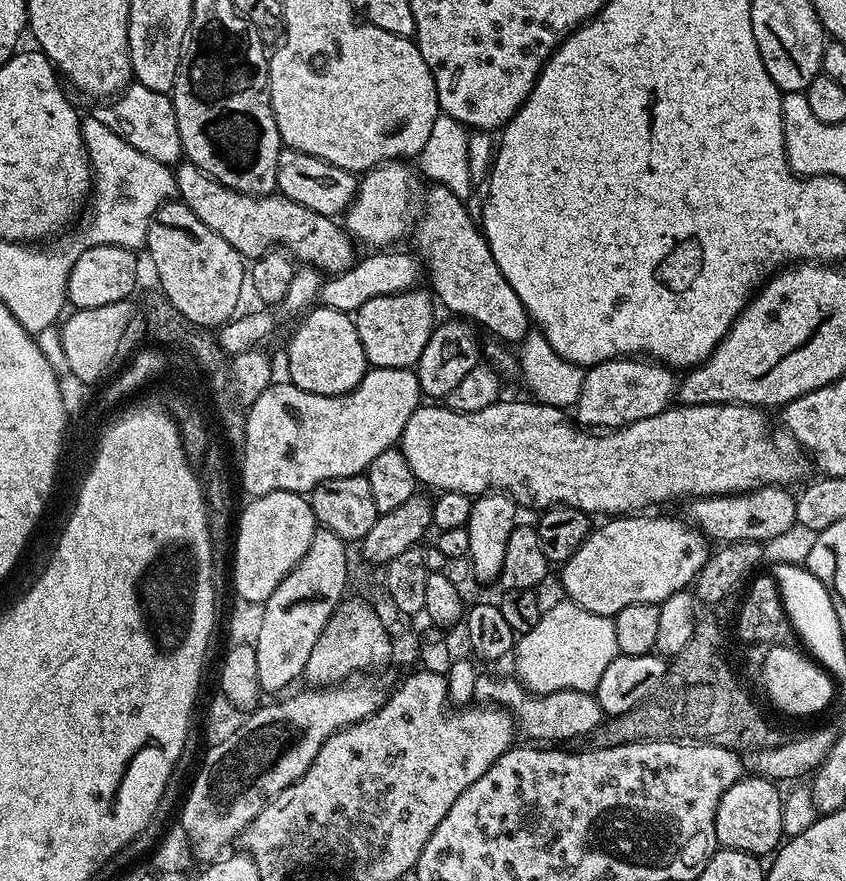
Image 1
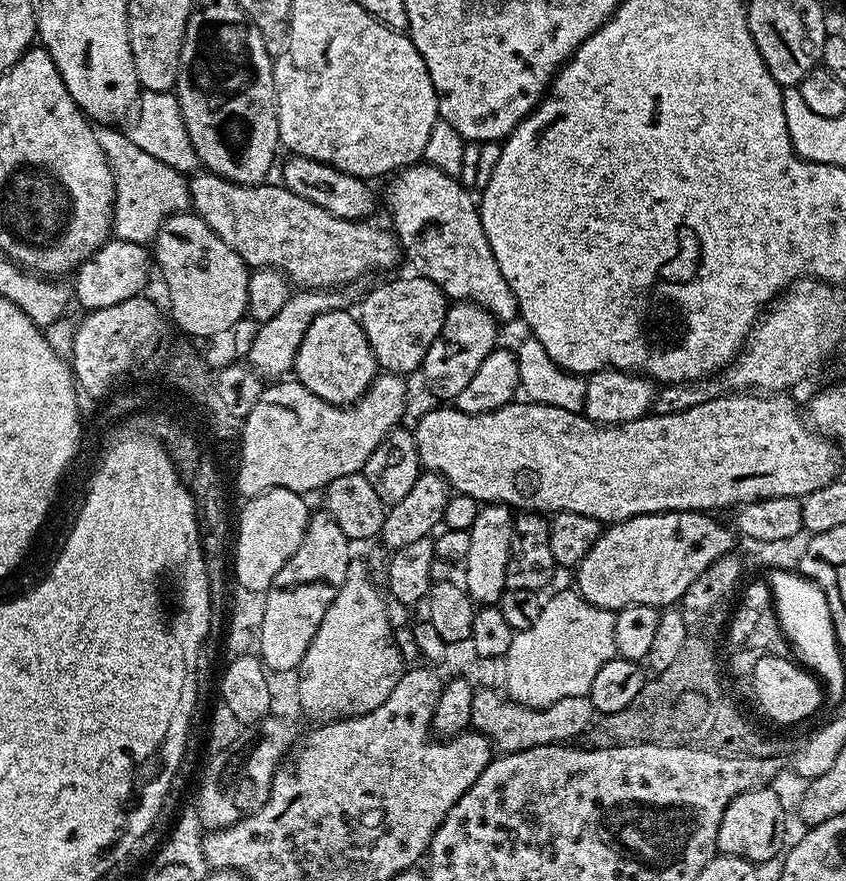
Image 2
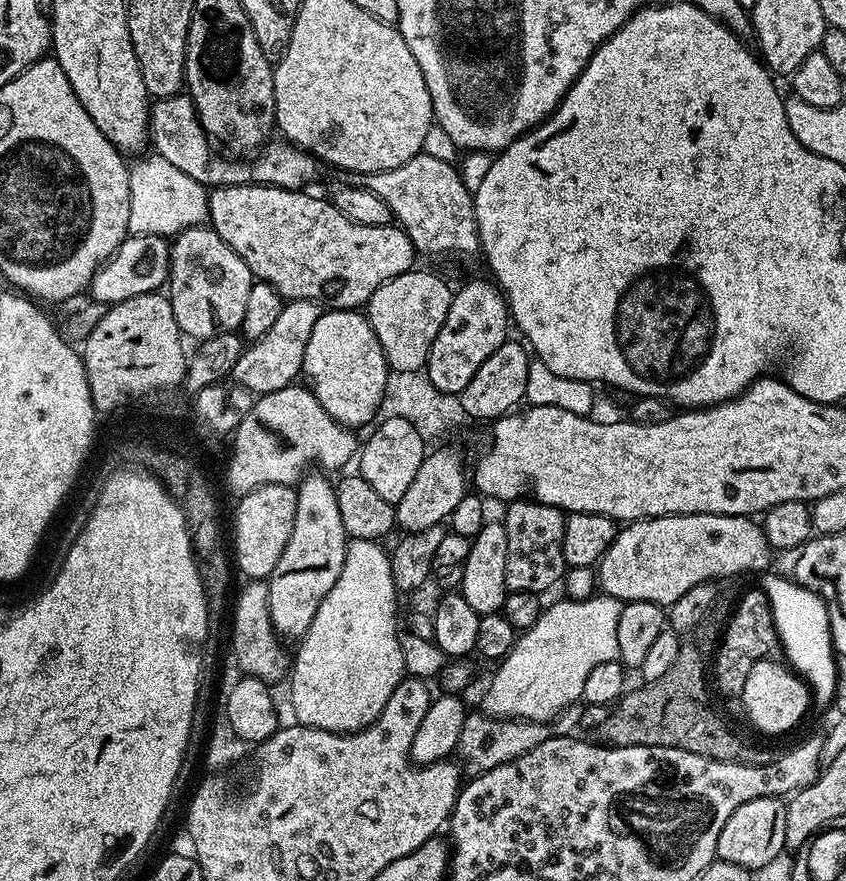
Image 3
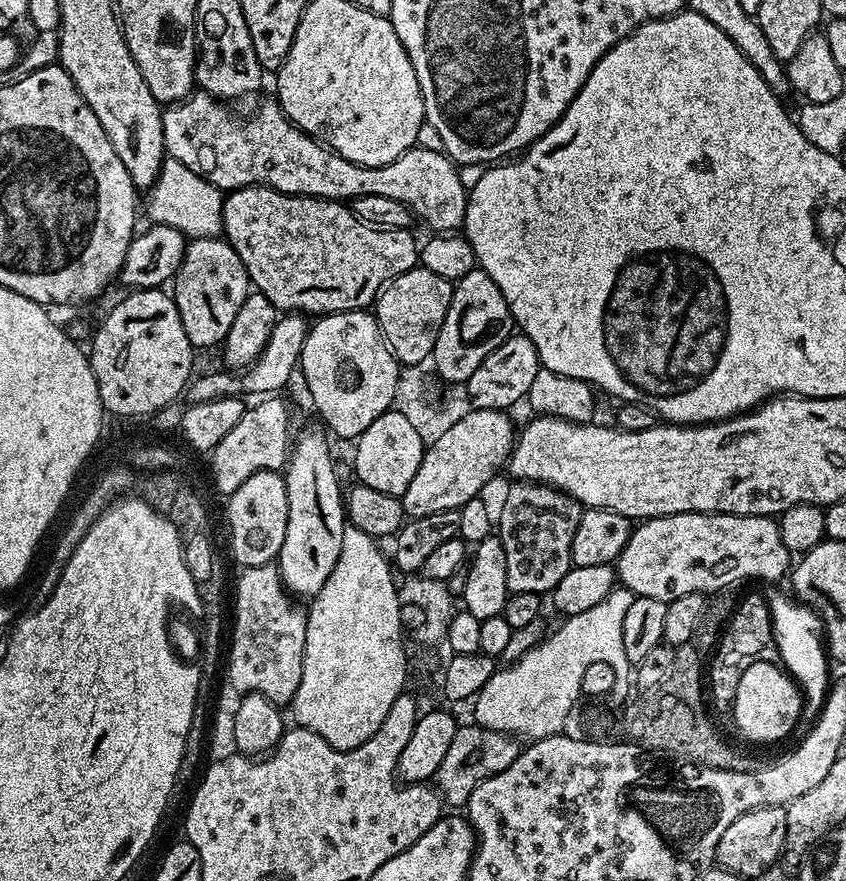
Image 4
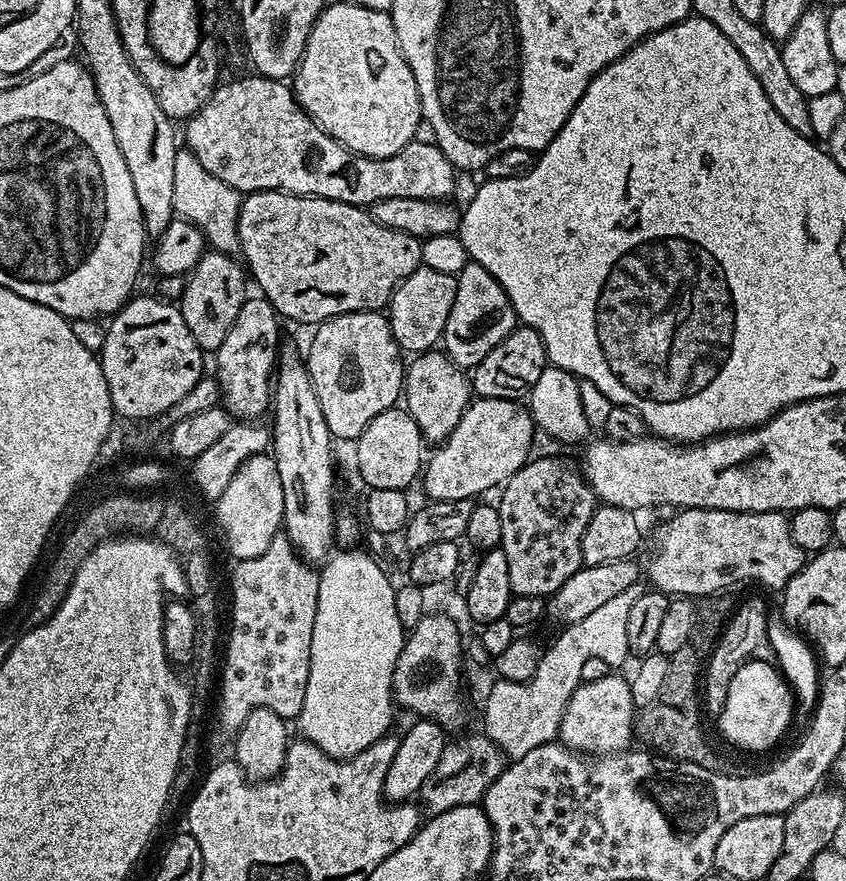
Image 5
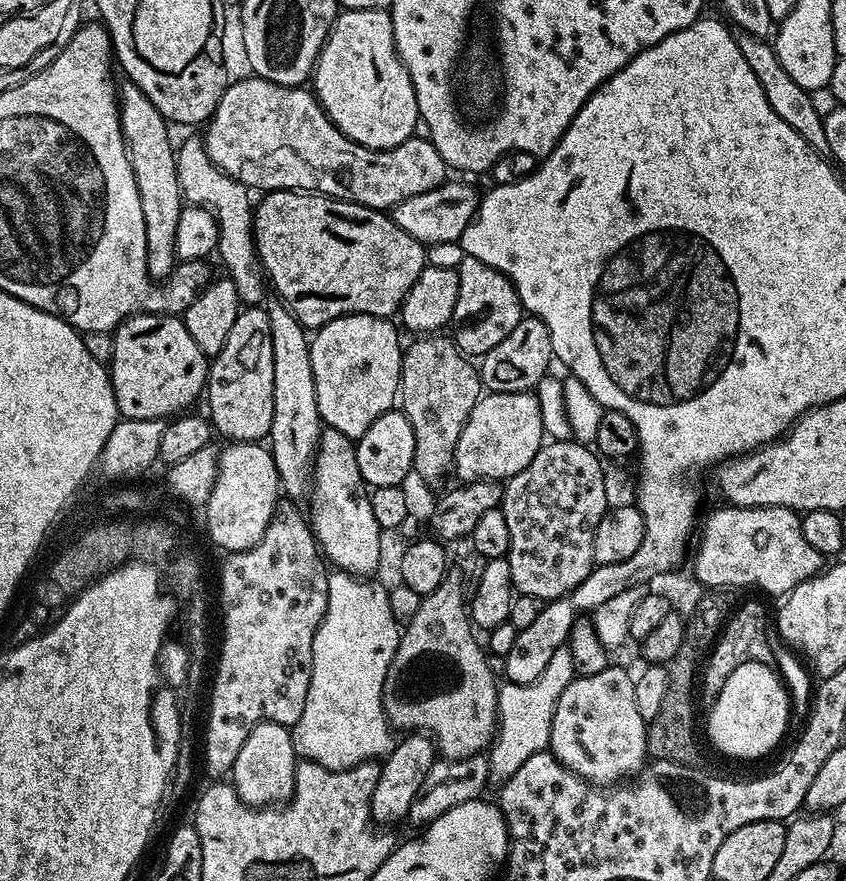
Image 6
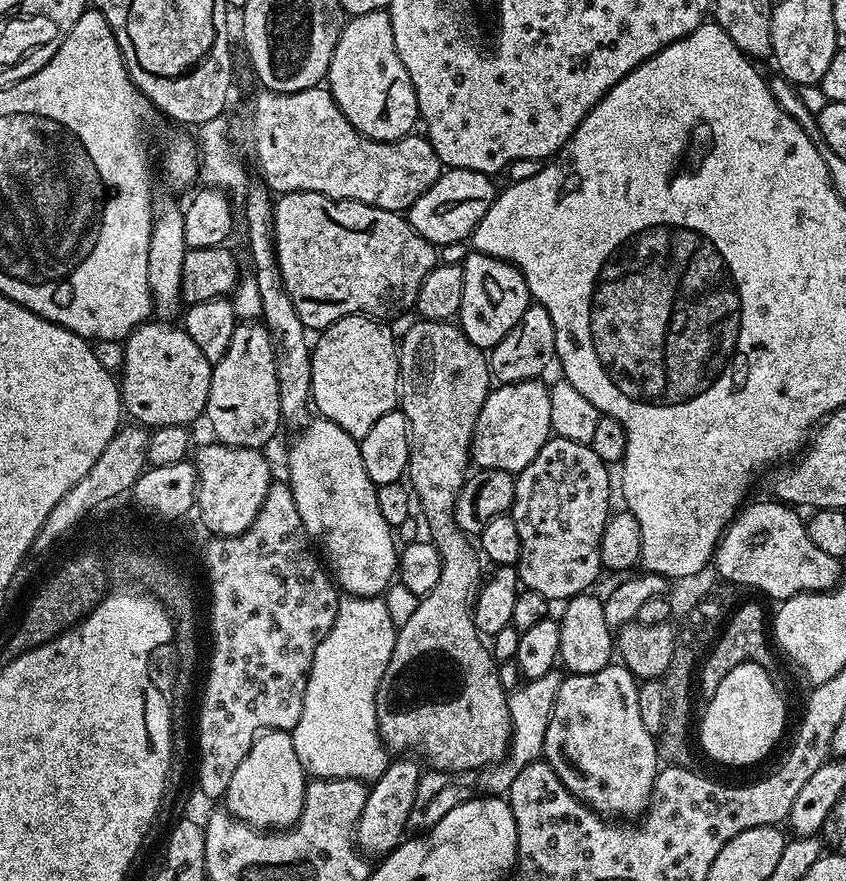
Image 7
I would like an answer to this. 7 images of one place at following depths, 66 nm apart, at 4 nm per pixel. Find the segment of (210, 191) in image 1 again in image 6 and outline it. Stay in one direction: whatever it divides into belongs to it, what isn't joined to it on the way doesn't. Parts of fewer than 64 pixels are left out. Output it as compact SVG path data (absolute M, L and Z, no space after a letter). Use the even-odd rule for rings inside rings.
M295 190L268 192L261 196L264 197L258 200L252 213L252 234L256 242L256 253L260 256L260 265L264 267L264 275L271 291L273 288L280 295L277 296L279 303L292 311L294 318L298 318L298 322L305 330L315 330L324 324L329 324L334 318L353 316L354 314L392 318L399 313L400 305L404 303L410 286L414 286L414 282L418 282L418 274L422 274L422 270L426 266L426 248L414 238L410 238L410 234L406 234L406 230L402 230L402 226L395 224L387 211L353 204L351 200L337 200L331 196Z

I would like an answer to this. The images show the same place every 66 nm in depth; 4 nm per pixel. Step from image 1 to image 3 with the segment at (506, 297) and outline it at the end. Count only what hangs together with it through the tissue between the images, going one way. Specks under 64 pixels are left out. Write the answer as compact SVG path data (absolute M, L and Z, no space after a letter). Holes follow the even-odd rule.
M421 154L410 158L410 162L402 162L402 166L394 166L394 170L363 173L363 187L378 194L378 198L382 198L386 206L390 206L395 223L403 228L421 257L472 256L480 252L478 222L472 205L473 193L468 190L462 172L455 166L455 163L442 161L441 158Z

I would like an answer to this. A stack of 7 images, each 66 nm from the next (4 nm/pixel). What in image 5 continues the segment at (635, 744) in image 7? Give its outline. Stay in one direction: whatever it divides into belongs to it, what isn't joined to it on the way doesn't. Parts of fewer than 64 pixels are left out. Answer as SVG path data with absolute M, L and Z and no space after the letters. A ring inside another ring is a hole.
M611 674L596 681L583 681L570 694L560 723L559 743L573 752L593 757L610 756L623 752L634 740L634 705L632 685L620 674Z

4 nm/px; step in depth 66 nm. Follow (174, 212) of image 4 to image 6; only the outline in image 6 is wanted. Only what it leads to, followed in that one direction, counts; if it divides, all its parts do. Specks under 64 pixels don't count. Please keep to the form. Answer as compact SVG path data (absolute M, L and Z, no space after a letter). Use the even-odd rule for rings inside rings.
M199 135L192 136L184 145L179 145L176 154L176 173L180 183L180 194L184 197L185 201L197 208L205 208L216 219L216 225L220 231L220 237L216 243L218 257L220 256L221 262L228 267L227 275L234 282L234 286L238 290L241 305L259 305L261 303L260 299L264 296L264 288L266 292L266 277L264 275L264 267L260 265L260 256L256 253L256 242L252 234L254 200L248 197L251 196L249 188L242 182L230 178L230 174L226 174L214 164L210 154L206 154L203 139Z

